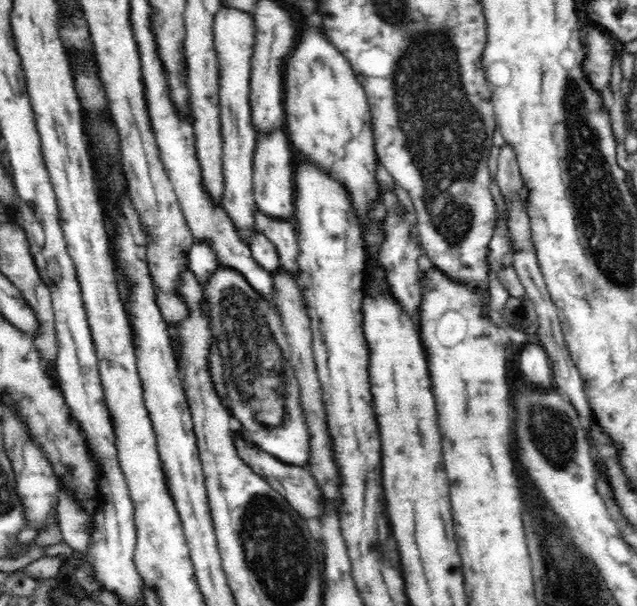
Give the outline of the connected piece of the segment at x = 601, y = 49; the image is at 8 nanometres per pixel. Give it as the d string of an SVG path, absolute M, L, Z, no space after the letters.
M600 25L588 27L588 55L583 59L583 70L587 73L594 89L600 91L610 83L612 63L614 63L614 47Z

